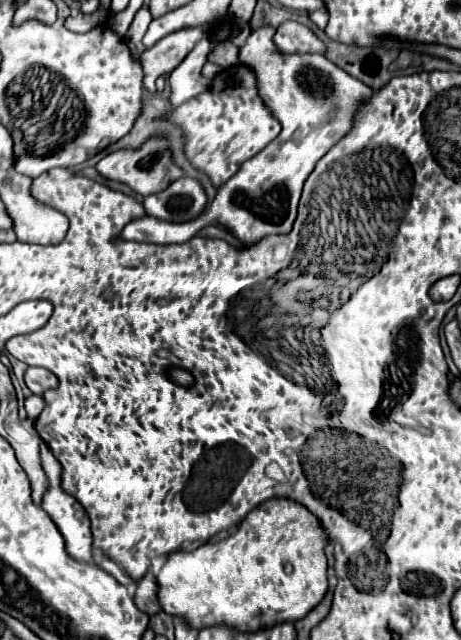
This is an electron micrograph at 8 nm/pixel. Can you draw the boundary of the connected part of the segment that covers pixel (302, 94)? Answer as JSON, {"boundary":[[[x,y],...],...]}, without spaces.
{"boundary":[[[270,24],[252,30],[238,52],[238,60],[256,70],[260,96],[264,96],[264,102],[282,124],[278,138],[272,140],[264,152],[258,152],[256,158],[244,162],[244,168],[240,168],[240,172],[236,172],[236,176],[218,190],[214,202],[208,204],[196,220],[172,224],[142,216],[124,226],[120,234],[124,240],[180,244],[190,240],[202,226],[220,224],[244,246],[252,246],[264,236],[288,234],[292,230],[304,180],[330,146],[350,130],[356,106],[364,102],[372,90],[320,54],[280,56],[272,44],[272,34],[274,26]]]}

